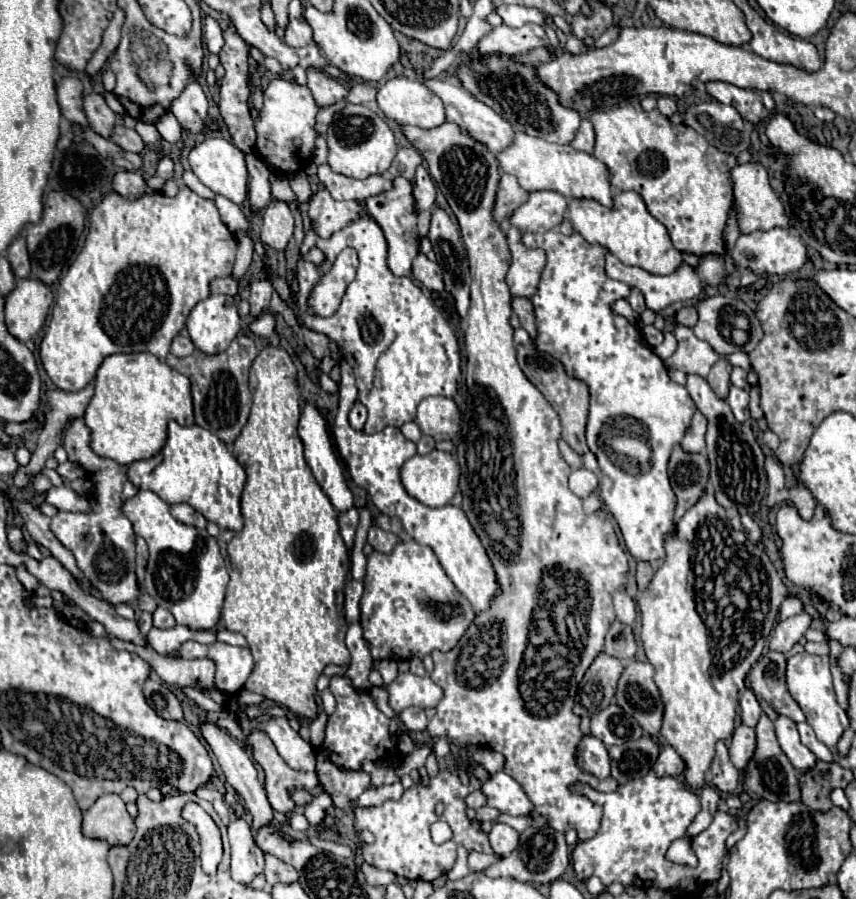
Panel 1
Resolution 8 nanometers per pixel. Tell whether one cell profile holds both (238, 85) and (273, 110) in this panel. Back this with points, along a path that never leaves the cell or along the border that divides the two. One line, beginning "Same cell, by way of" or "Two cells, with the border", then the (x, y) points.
Two cells, with the border (252, 108), (251, 113), (254, 119), (254, 126), (257, 134), (255, 151)

